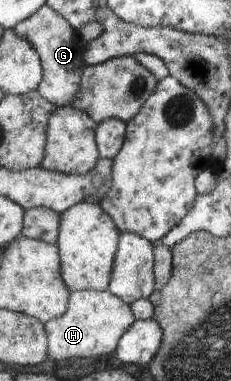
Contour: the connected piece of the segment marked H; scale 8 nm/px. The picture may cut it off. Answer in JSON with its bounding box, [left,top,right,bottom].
[47,291,136,361]

